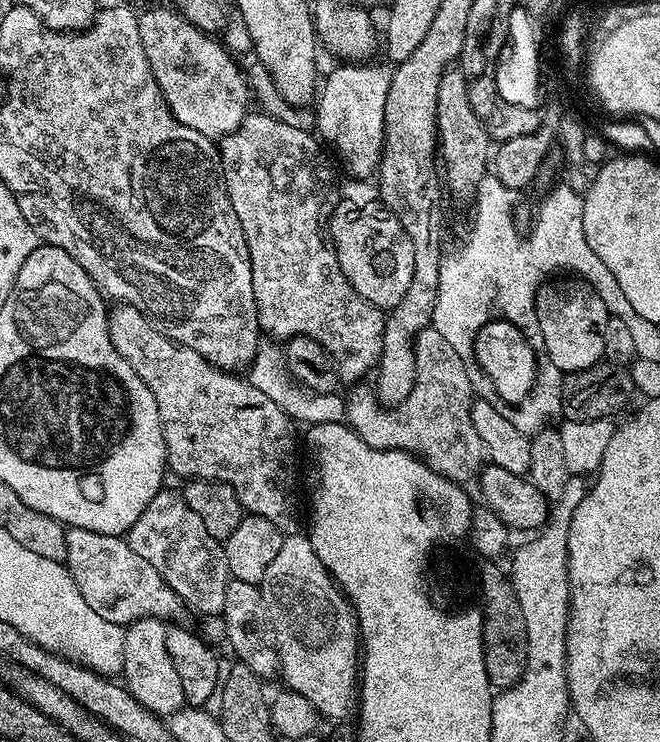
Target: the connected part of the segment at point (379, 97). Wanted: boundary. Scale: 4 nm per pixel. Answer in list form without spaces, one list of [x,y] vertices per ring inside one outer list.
[[[344,62],[336,66],[340,68],[334,69],[325,80],[323,77],[314,101],[319,139],[334,156],[336,151],[335,159],[340,159],[356,180],[368,180],[371,176],[373,179],[379,173],[380,157],[384,154],[384,115],[392,68],[387,63],[376,63]]]

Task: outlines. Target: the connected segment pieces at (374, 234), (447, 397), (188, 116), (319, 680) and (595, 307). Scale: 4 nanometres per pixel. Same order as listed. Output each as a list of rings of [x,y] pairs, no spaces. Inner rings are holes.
[[[341,202],[328,219],[328,237],[338,254],[342,274],[346,274],[350,286],[354,286],[366,302],[381,310],[391,310],[406,298],[410,278],[414,278],[414,242],[410,242],[410,234],[402,230],[402,222],[394,218],[389,208],[379,202]]]
[[[423,328],[416,333],[415,341],[416,381],[412,393],[397,408],[390,408],[376,399],[375,391],[369,385],[367,388],[367,383],[357,383],[353,387],[356,389],[346,396],[346,423],[372,448],[401,448],[419,456],[455,484],[467,485],[467,480],[475,481],[484,468],[486,453],[470,418],[474,397],[470,378],[466,378],[466,366],[436,328]]]
[[[175,7],[141,11],[139,18],[142,46],[146,50],[152,73],[164,95],[164,101],[168,103],[168,109],[174,114],[174,118],[190,126],[190,130],[198,130],[203,136],[213,138],[223,138],[238,130],[238,126],[250,112],[250,107],[248,108],[250,89],[247,75],[243,71],[240,73],[240,68],[236,65],[237,57],[216,37],[191,24],[185,16],[176,11]]]
[[[293,534],[285,535],[282,546],[278,549],[278,555],[275,556],[274,562],[270,562],[270,566],[266,569],[266,574],[262,574],[260,579],[260,593],[262,598],[266,598],[266,610],[268,611],[268,623],[271,627],[276,645],[276,652],[280,656],[280,676],[285,680],[287,687],[291,691],[302,694],[302,698],[306,698],[306,702],[310,702],[315,706],[317,713],[321,717],[329,716],[332,720],[340,720],[348,712],[348,707],[353,707],[354,697],[358,692],[358,669],[362,664],[362,641],[360,638],[360,626],[356,623],[356,613],[351,604],[348,603],[343,592],[340,591],[335,580],[332,579],[330,573],[322,566],[322,562],[318,558],[318,554],[314,554],[314,546],[308,541],[307,535]]]
[[[584,280],[542,284],[536,292],[535,312],[538,314],[540,337],[546,345],[551,364],[567,374],[586,369],[603,359],[605,350],[608,304],[592,285]]]

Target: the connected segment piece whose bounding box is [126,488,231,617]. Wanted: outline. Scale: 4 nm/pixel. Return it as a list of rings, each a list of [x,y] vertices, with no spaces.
[[[161,489],[131,526],[126,539],[134,554],[141,555],[158,570],[187,607],[206,616],[217,617],[223,613],[226,586],[231,579],[223,543],[210,534],[179,491]]]

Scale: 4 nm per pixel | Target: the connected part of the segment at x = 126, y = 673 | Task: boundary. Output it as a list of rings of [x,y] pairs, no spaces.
[[[153,616],[145,620],[136,620],[124,628],[122,683],[137,702],[161,718],[170,717],[178,709],[185,707],[182,681],[170,658],[170,650],[166,650],[168,630],[169,625],[165,621],[155,620]]]

